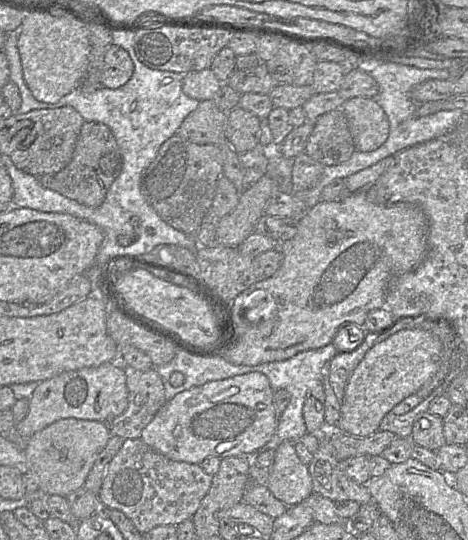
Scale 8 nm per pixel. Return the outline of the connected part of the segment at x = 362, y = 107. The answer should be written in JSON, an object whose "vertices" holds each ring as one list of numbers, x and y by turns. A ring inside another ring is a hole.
{"vertices":[[354,97,346,100,341,109,347,119,356,151,375,151,387,141,389,120,374,99]]}

